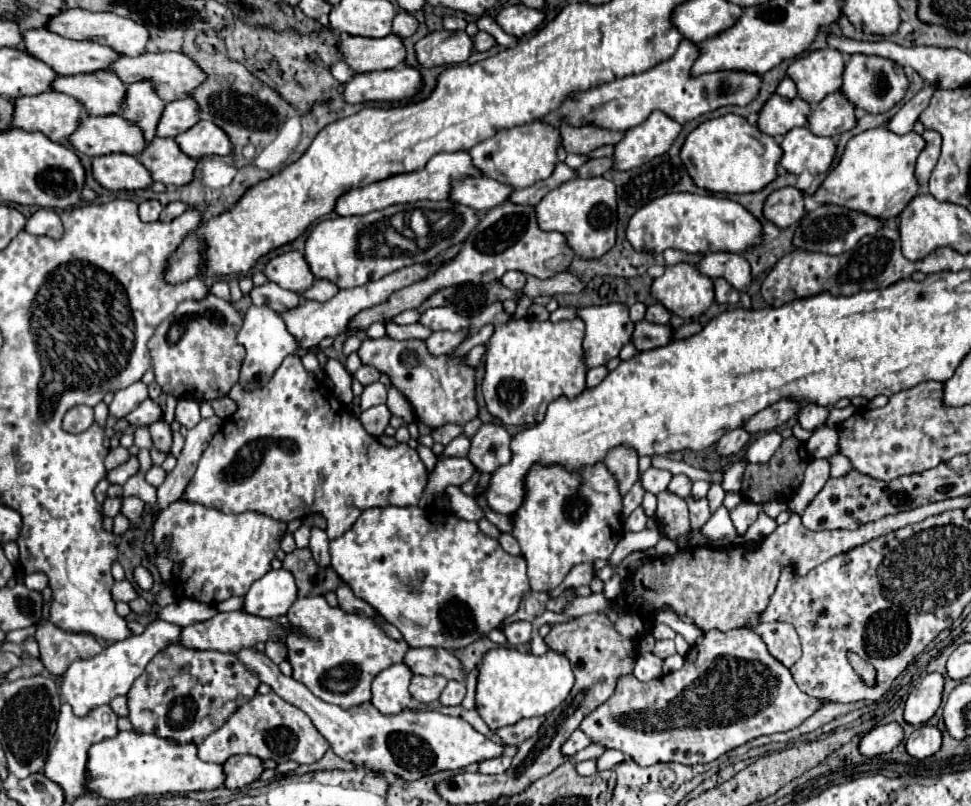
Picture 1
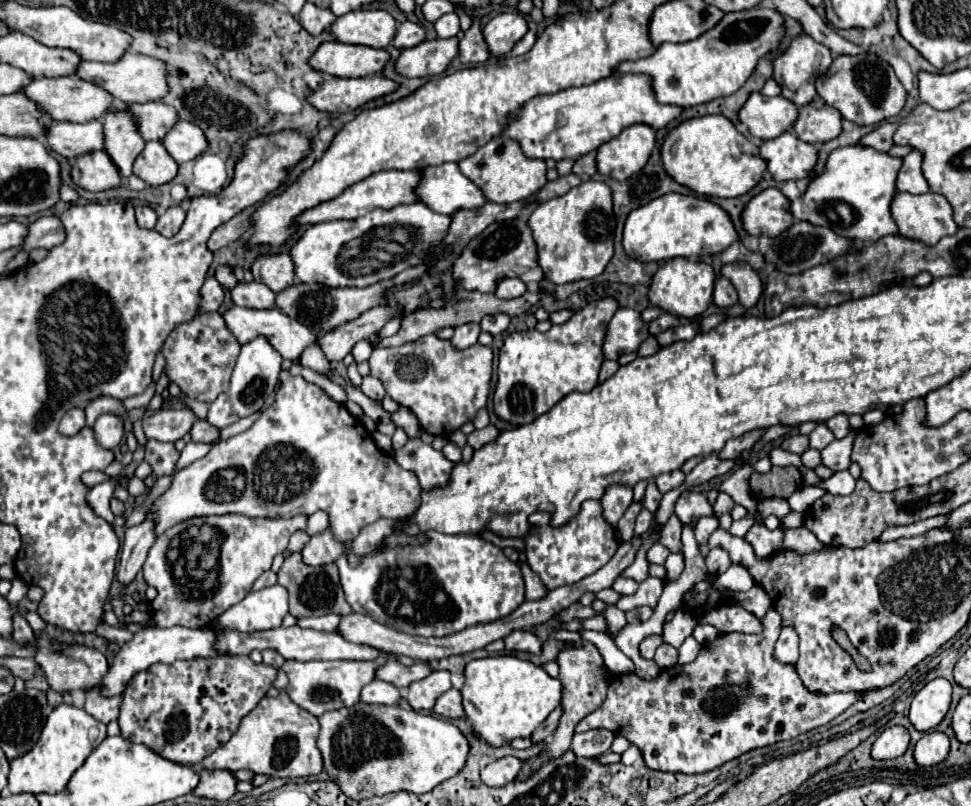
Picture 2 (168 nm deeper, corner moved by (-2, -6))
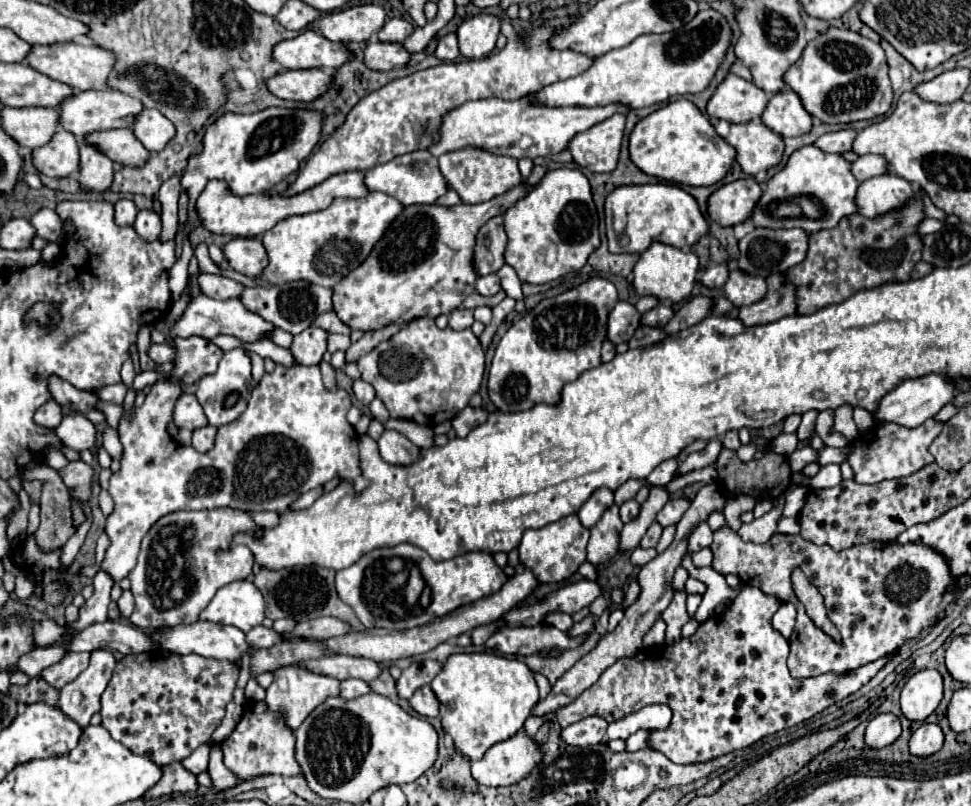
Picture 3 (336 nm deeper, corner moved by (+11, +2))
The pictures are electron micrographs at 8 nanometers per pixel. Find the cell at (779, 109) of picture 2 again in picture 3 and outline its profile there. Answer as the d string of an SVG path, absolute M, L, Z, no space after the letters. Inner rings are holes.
M729 73L707 103L707 113L729 123L747 123L761 117L767 107L767 93L757 85Z

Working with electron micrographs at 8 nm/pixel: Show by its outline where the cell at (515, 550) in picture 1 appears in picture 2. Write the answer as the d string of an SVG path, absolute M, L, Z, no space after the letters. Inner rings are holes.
M520 563L520 567L522 567L524 583L526 583L526 589L524 589L524 593L526 593L526 601L536 601L536 599L546 597L546 593L548 593L546 585L544 585L544 583L540 581L540 577L528 567L528 563Z

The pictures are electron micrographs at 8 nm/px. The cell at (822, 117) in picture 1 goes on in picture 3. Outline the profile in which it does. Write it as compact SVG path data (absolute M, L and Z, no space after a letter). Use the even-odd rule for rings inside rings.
M791 89L771 95L761 119L771 131L779 133L781 137L797 137L809 133L813 127L811 113L803 109L799 95Z

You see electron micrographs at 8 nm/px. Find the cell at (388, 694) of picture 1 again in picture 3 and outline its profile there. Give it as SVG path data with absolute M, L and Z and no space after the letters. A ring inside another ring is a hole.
M345 679L341 681L341 697L343 699L355 699L355 697L361 697L361 695L367 695L371 693L371 687L367 681L363 679Z

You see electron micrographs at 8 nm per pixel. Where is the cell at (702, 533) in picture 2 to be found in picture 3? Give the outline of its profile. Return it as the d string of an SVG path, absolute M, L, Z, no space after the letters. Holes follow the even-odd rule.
M701 521L699 525L695 525L693 533L689 535L689 553L699 551L701 547L709 547L713 541L713 531L709 529L707 521Z

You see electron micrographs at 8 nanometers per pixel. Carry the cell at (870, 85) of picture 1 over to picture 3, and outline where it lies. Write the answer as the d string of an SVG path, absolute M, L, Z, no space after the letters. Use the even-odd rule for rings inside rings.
M827 29L809 41L801 59L785 73L785 83L801 97L805 109L823 123L853 123L885 115L893 103L883 49L853 31Z

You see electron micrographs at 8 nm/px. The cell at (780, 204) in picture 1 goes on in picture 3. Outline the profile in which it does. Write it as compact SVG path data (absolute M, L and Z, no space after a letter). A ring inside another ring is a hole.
M753 177L739 179L723 185L709 197L709 217L723 227L745 223L755 209L755 201L763 195L759 183Z

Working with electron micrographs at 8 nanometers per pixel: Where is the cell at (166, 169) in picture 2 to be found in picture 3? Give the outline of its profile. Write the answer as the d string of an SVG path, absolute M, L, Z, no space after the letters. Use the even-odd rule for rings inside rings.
M111 129L111 131L97 131L83 137L85 143L97 145L109 159L121 165L145 165L151 153L139 145L139 139L131 129Z

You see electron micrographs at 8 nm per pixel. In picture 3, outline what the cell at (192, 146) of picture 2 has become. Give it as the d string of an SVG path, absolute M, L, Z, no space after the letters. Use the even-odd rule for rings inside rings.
M143 109L131 125L135 137L151 151L159 153L175 137L175 125L157 109Z

